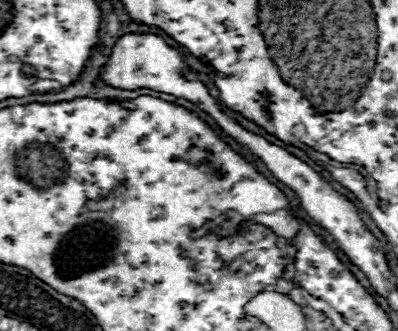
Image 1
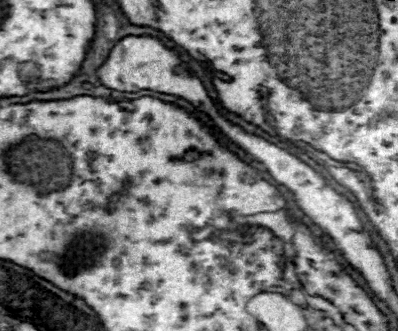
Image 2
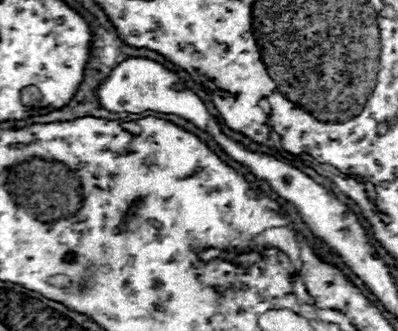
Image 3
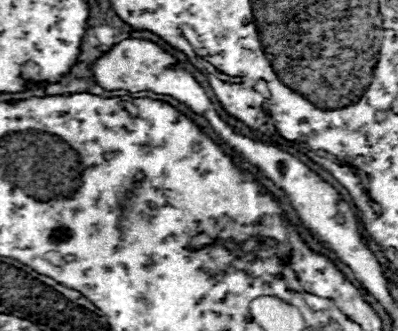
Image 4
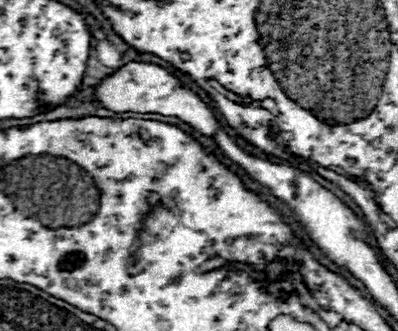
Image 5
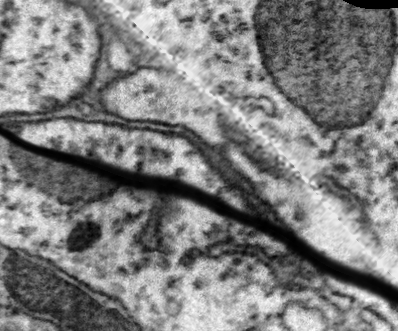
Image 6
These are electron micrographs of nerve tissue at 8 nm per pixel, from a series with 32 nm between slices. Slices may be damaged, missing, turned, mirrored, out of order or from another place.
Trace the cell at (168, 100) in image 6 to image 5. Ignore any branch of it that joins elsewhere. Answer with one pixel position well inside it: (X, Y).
(139, 87)

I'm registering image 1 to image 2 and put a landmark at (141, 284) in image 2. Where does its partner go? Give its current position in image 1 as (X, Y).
(141, 284)

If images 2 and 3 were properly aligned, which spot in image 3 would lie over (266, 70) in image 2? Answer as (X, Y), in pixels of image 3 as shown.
(267, 85)

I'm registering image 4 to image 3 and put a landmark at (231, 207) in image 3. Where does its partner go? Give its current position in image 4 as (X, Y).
(225, 190)

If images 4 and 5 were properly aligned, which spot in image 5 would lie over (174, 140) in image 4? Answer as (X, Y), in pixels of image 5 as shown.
(185, 161)

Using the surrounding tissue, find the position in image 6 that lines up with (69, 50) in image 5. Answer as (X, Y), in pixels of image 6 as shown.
(82, 52)

